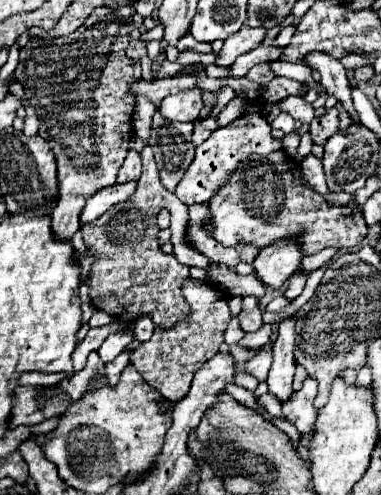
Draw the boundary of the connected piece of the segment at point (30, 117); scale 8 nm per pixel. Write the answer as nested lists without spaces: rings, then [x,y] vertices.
[[[28,100],[24,101],[22,105],[24,106],[26,111],[26,116],[24,118],[24,126],[23,126],[22,132],[26,136],[35,136],[38,134],[40,121],[37,118],[34,108],[31,106]]]

